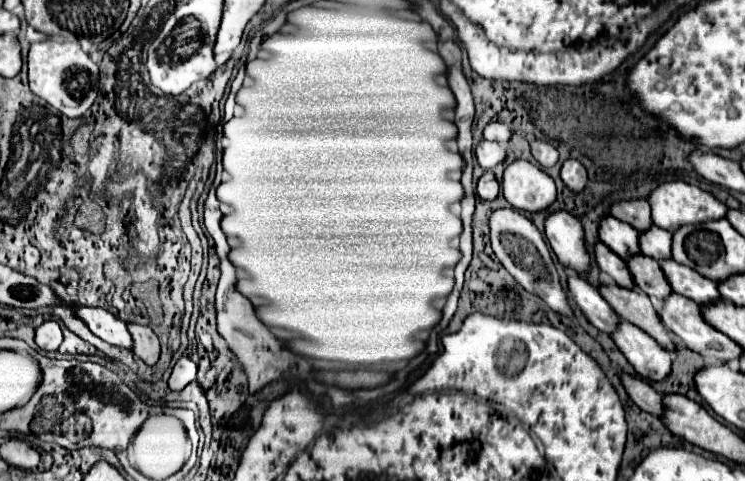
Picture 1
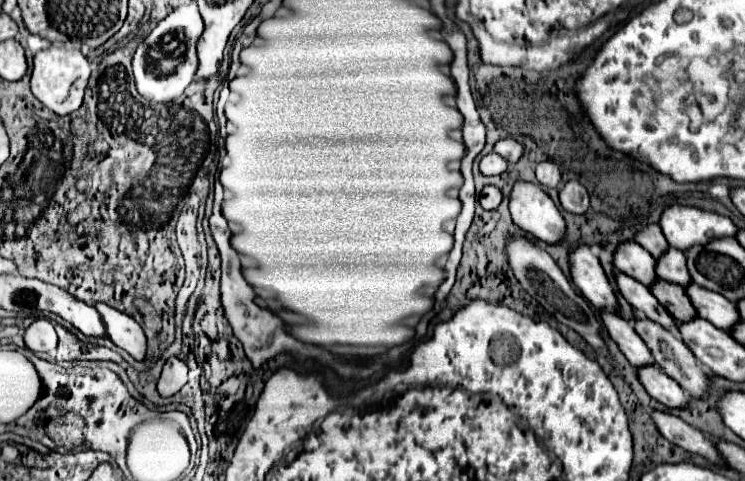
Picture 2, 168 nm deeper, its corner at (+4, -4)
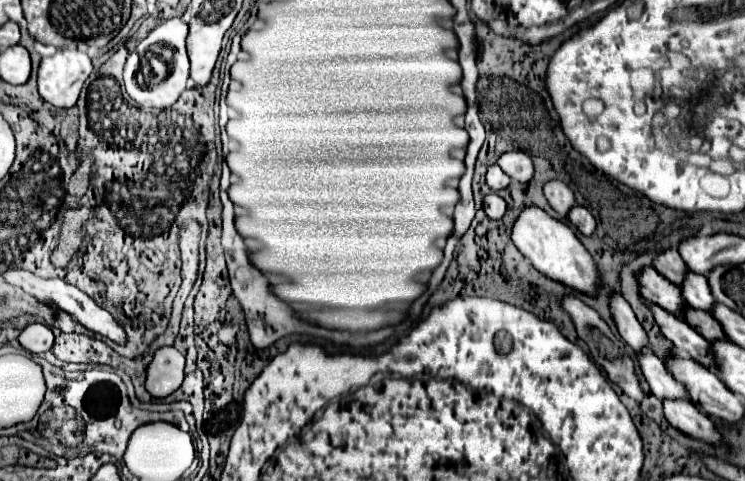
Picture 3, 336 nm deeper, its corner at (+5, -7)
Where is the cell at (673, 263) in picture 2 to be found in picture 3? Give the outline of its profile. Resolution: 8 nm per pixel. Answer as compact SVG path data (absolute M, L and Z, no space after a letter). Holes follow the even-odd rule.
M688 270L680 284L680 292L684 300L698 310L708 310L714 306L714 298L710 296L710 286L706 284L706 276Z

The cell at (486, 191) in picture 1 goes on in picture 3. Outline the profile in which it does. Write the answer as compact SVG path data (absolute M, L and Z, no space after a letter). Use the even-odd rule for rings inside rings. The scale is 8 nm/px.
M492 192L492 194L488 194L488 196L484 198L484 212L486 212L488 218L498 220L498 218L502 218L504 212L506 212L506 202L504 202L498 194Z

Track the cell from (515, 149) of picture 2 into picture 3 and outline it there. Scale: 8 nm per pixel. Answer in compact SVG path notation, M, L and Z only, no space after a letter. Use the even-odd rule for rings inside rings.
M512 150L512 152L504 152L500 158L498 158L498 166L512 178L512 180L518 180L518 182L528 182L534 174L534 166L532 166L532 160L528 154L524 152L518 152L518 150Z

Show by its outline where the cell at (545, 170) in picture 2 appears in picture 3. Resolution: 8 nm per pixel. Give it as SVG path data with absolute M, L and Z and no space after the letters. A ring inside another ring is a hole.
M548 180L544 184L544 196L550 202L550 206L566 218L568 210L574 206L574 192L562 182L562 180Z

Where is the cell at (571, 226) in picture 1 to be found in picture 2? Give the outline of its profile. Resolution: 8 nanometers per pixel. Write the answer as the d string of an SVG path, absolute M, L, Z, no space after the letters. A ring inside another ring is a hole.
M587 245L571 251L571 277L577 289L591 301L597 309L609 309L619 313L619 303L615 291L599 263L599 259L589 251Z

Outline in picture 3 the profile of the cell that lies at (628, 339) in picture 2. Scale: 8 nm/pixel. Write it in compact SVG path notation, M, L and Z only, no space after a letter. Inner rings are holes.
M642 348L638 352L638 364L640 370L646 378L646 382L650 384L650 390L654 396L658 396L660 400L664 398L686 398L686 390L666 372L664 362L650 350L650 348Z

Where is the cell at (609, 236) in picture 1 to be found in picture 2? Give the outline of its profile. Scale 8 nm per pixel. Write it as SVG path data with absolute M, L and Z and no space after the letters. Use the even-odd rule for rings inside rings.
M635 241L631 243L623 243L617 253L615 253L615 267L637 279L639 283L643 283L645 287L651 287L657 281L657 273L655 273L655 259L651 257L651 253L647 253L641 245L637 245Z

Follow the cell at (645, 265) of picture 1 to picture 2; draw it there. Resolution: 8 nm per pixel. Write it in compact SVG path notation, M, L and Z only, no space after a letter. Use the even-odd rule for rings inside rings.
M659 279L659 281L651 287L651 293L659 299L659 303L661 303L679 323L691 321L691 319L697 317L695 307L691 307L691 301L689 301L689 297L687 297L687 293L685 293L683 287Z

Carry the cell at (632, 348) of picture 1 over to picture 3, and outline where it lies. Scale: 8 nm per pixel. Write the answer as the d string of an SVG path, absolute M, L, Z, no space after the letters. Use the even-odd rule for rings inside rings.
M678 398L678 400L662 400L664 406L664 416L666 420L682 430L684 434L698 438L698 440L706 440L706 442L720 442L722 436L720 432L714 428L714 422L700 412L700 408L696 408L690 400L686 398Z

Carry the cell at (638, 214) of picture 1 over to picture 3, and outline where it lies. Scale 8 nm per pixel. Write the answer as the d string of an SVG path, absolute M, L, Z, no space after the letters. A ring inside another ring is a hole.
M668 248L668 250L660 252L660 254L656 254L654 260L652 260L652 266L654 266L664 278L668 278L668 280L674 282L674 284L678 284L678 280L682 280L682 272L686 270L686 264L684 264L684 260L680 258L680 254L678 254L676 248Z

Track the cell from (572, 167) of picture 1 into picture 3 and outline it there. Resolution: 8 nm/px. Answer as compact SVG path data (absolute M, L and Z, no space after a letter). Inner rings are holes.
M574 204L574 208L570 208L568 214L570 214L570 216L568 216L570 224L574 224L582 234L586 234L586 236L594 234L594 230L596 230L596 220L594 220L594 216L590 214L588 208L584 208L584 206L580 206L580 204Z

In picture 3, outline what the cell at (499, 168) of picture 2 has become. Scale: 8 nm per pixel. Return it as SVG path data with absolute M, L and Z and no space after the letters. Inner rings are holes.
M492 164L492 166L488 166L486 182L492 190L502 190L510 184L510 176L506 176L506 172L502 172L502 168L498 164Z

